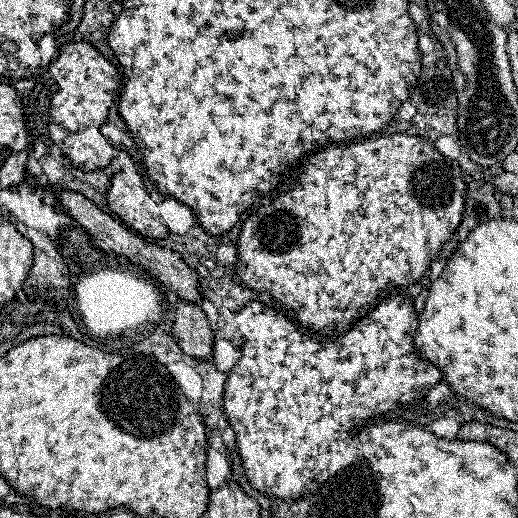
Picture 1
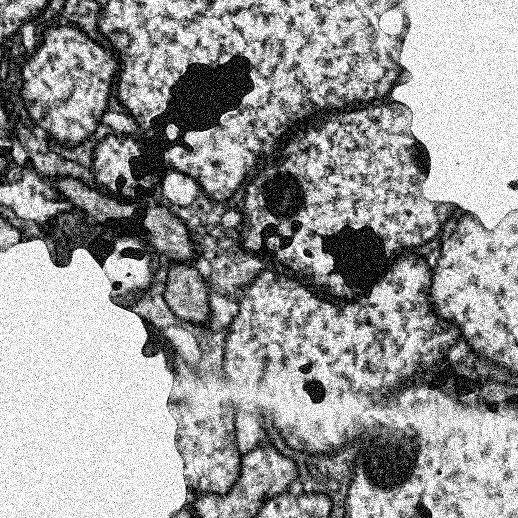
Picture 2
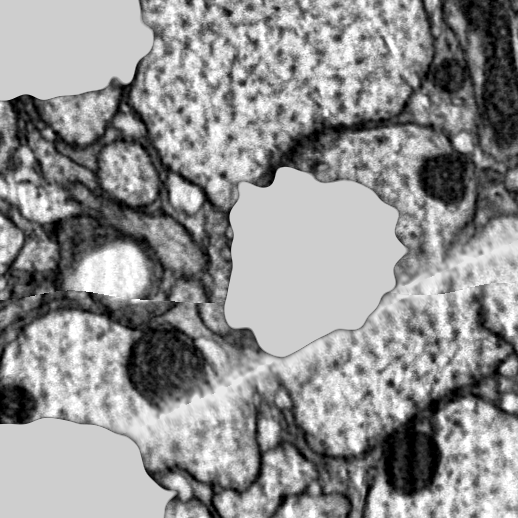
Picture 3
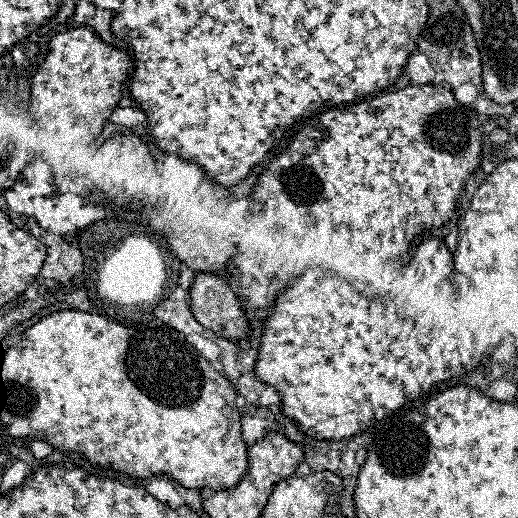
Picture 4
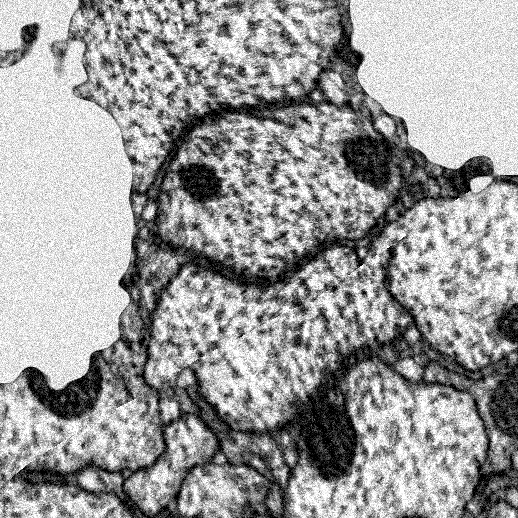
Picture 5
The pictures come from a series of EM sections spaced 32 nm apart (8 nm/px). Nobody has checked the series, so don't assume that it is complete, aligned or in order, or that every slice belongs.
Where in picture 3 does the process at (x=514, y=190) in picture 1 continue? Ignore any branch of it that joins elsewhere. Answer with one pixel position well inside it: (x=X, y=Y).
(x=517, y=179)

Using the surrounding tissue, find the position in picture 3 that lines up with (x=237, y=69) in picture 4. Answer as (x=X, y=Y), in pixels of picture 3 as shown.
(x=238, y=84)

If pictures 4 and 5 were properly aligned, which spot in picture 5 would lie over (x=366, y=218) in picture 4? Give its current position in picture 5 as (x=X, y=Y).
(x=271, y=219)

